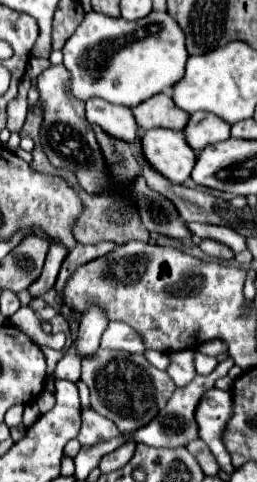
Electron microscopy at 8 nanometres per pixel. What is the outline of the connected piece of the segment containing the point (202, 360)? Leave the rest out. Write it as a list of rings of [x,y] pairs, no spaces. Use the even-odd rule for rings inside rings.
[[[198,350],[194,352],[194,368],[196,368],[196,372],[198,374],[202,374],[202,376],[206,376],[206,374],[210,374],[210,370],[214,370],[216,368],[216,364],[218,364],[218,360],[216,358],[212,358],[212,356],[206,356],[206,354],[200,354]]]

